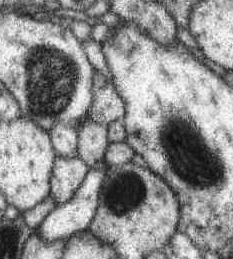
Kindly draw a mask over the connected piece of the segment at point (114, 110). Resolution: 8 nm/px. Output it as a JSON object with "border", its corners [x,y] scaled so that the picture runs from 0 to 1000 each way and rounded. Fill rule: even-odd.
{"border":[[[429,270],[403,278],[403,344],[408,394],[395,394],[369,459],[438,483],[524,463],[541,436],[541,398],[494,344],[494,320],[464,309]]]}

